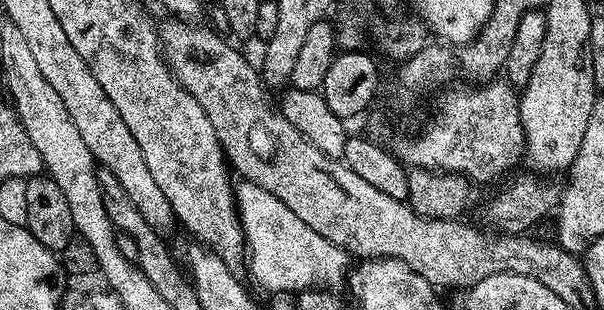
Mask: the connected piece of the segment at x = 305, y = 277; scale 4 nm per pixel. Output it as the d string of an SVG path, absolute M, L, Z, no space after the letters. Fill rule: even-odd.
M252 180L236 187L241 226L245 229L247 266L253 269L257 282L265 290L289 294L314 288L337 288L349 270L350 255L331 244L315 228L303 224L283 200L264 190ZM293 290L293 291L292 291Z

